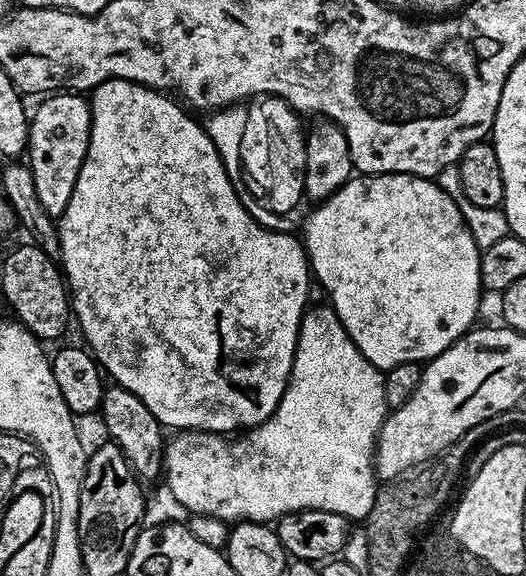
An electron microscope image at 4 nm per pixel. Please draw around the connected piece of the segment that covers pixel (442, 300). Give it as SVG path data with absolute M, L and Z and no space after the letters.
M367 174L353 175L330 198L319 201L316 208L304 220L304 236L302 243L305 252L308 253L310 272L313 277L320 279L322 287L328 291L330 307L336 311L342 326L350 334L354 346L362 350L362 354L375 368L387 370L398 366L402 362L427 362L442 354L459 340L465 332L469 331L477 323L476 315L480 312L480 296L482 297L482 285L480 282L480 254L481 245L474 242L468 229L468 223L460 213L457 197L446 194L440 189L435 179L427 176L411 176L410 174L382 174L381 176L369 176Z

